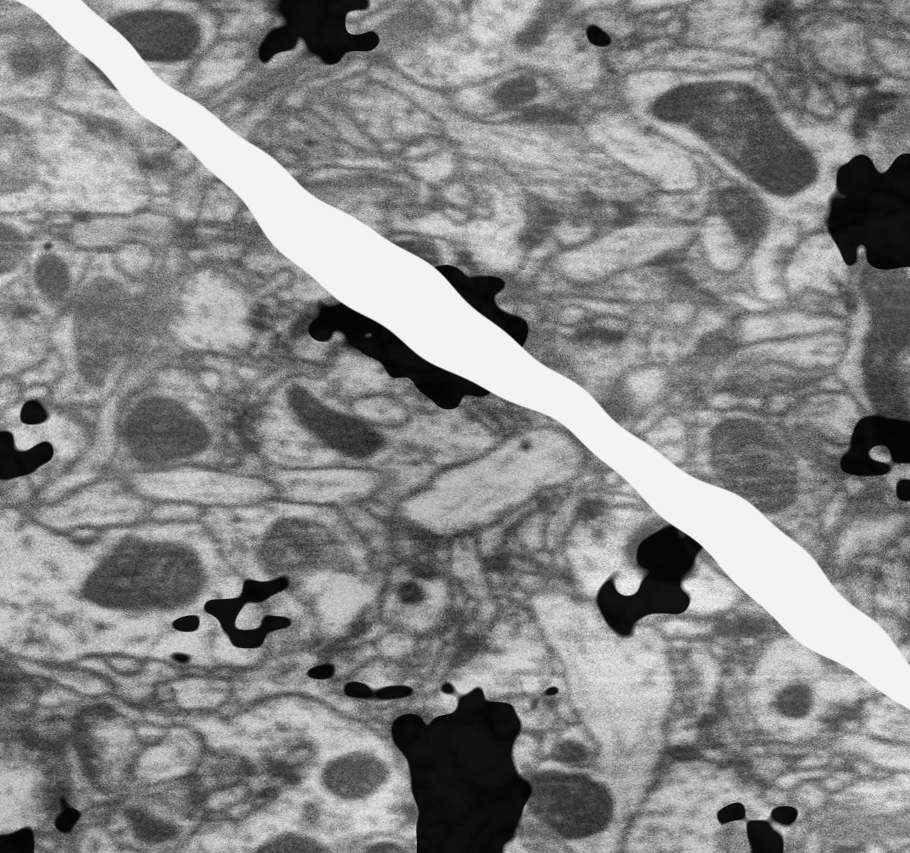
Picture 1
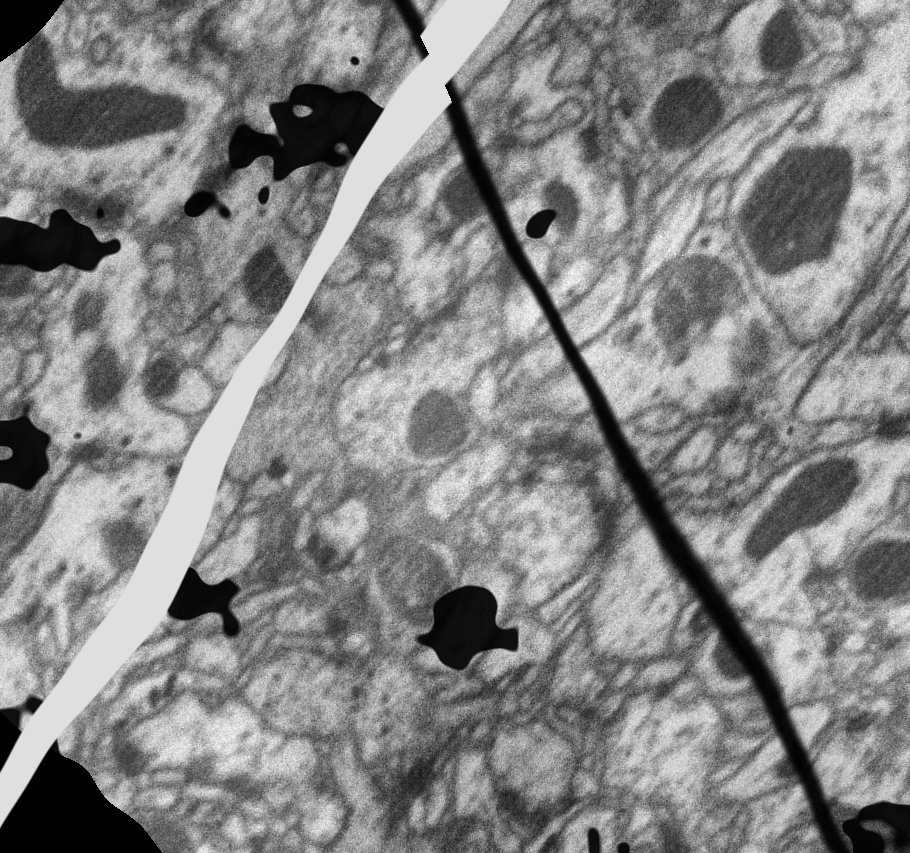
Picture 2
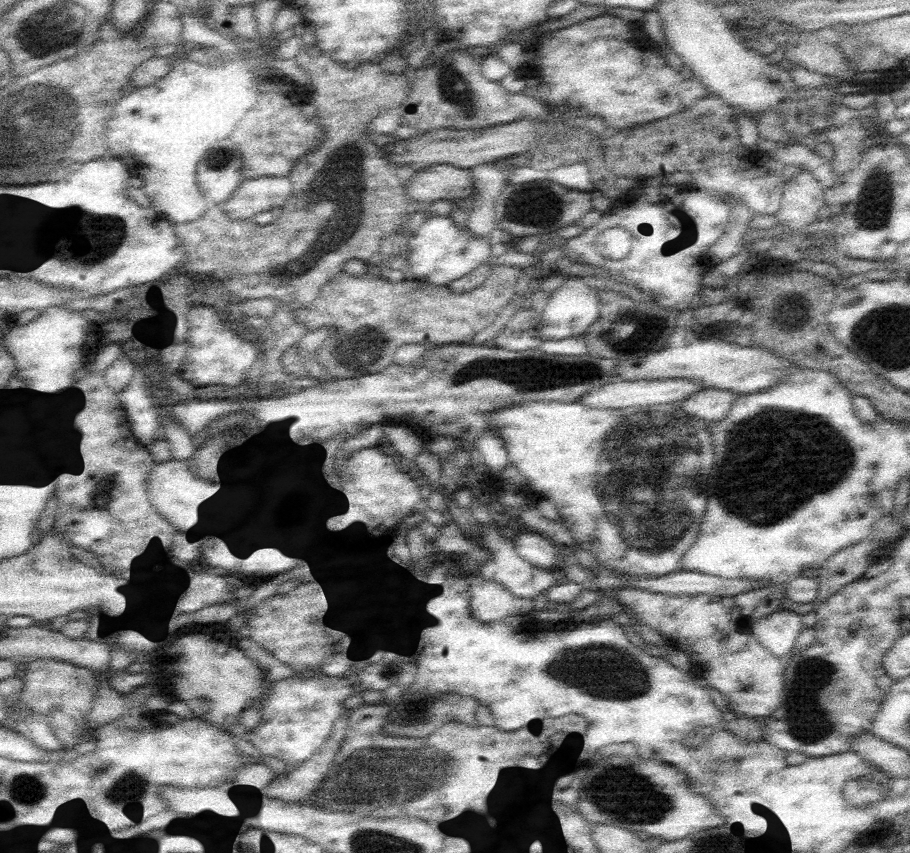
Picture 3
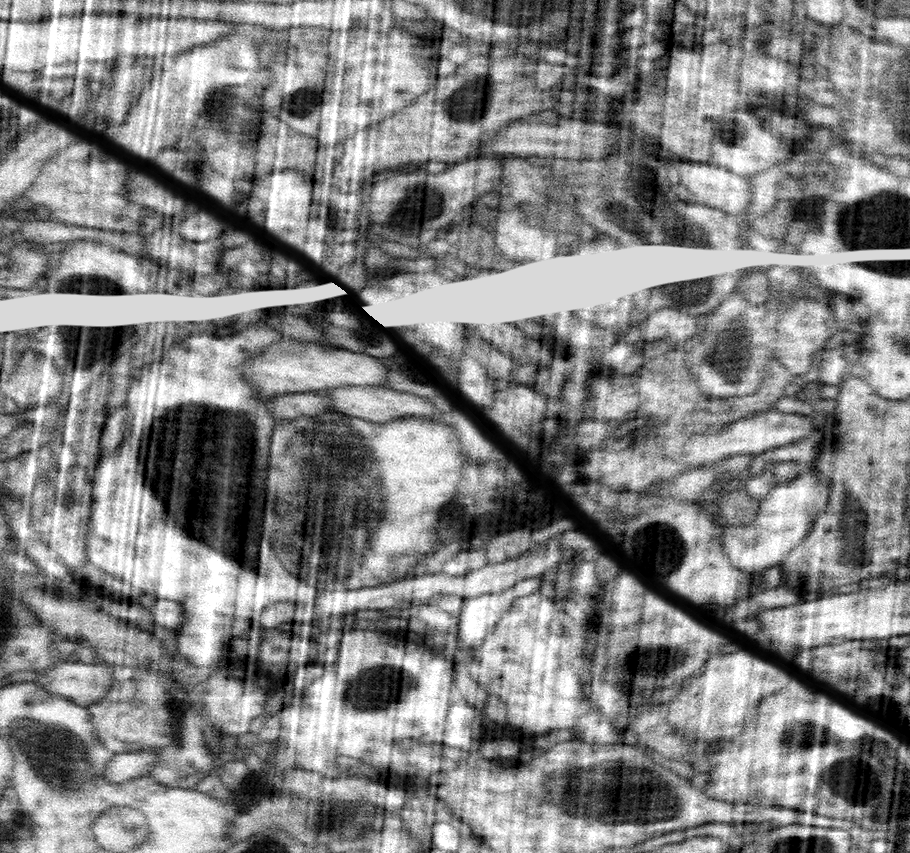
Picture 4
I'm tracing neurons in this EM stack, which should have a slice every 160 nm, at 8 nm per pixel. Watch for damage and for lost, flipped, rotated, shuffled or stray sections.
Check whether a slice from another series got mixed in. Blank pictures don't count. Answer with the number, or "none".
none

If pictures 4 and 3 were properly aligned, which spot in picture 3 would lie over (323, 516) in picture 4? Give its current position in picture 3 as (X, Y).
(653, 497)

